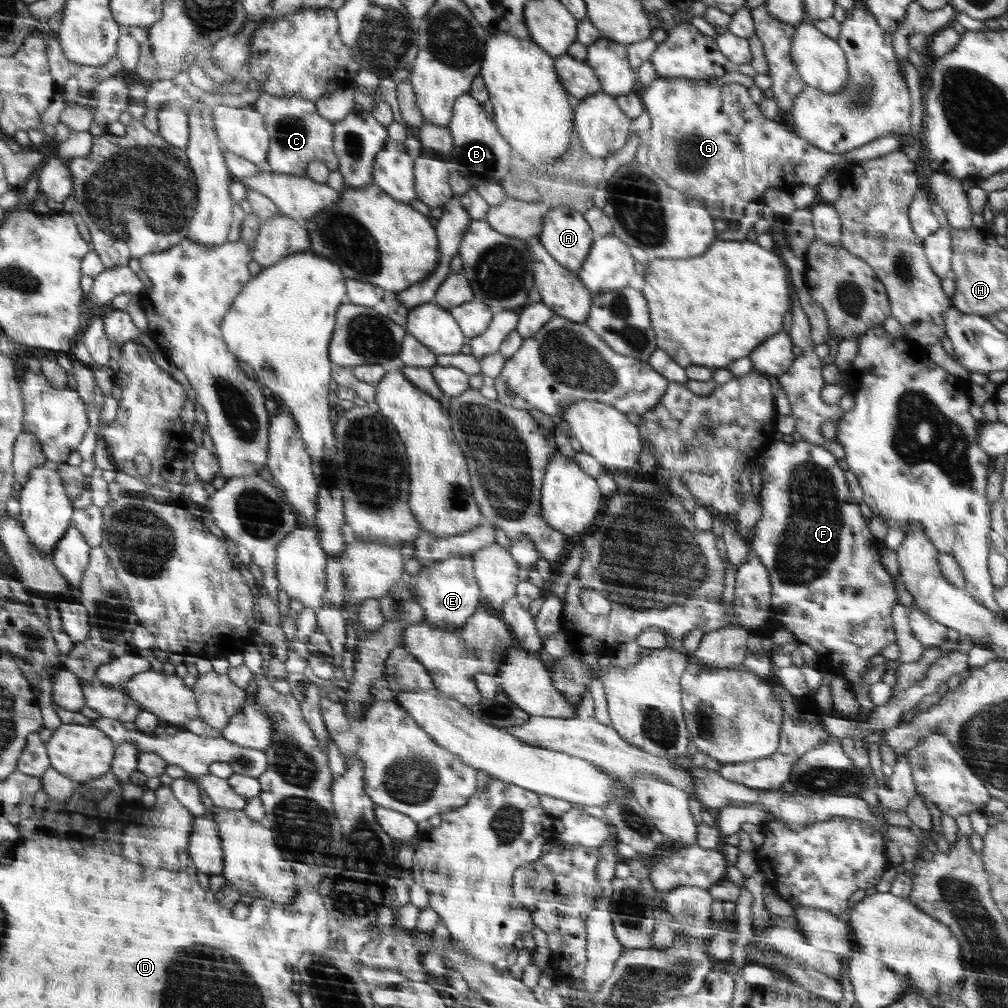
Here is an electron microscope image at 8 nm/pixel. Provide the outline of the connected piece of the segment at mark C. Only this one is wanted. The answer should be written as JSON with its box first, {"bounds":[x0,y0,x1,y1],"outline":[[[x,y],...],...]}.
{"bounds":[253,91,339,177],"outline":[[[261,91],[261,96],[253,107],[256,112],[263,114],[264,124],[270,133],[270,154],[267,155],[270,172],[306,177],[307,166],[316,161],[323,162],[332,171],[337,170],[339,159],[332,152],[335,124],[320,116],[312,101],[298,95],[282,97]]]}

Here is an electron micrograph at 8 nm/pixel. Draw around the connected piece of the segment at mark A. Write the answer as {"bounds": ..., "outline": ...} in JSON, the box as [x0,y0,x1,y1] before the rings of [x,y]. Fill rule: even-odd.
{"bounds":[539,206,594,272],"outline":[[[568,206],[549,210],[543,219],[539,242],[564,268],[579,272],[594,246],[594,234],[580,212]]]}

